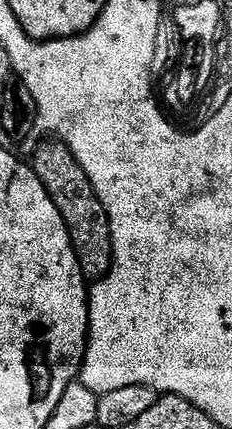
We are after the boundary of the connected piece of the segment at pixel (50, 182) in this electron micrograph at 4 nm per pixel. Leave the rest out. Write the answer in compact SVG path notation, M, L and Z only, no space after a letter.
M61 141L46 142L50 143L40 144L32 158L36 177L40 177L40 185L48 189L52 205L60 209L60 217L64 217L64 225L83 275L90 281L103 279L112 265L112 233L108 213L104 205L100 205L100 197L96 197L96 189L92 189L92 181L88 181L88 173L80 169L80 161L76 161L72 149Z

